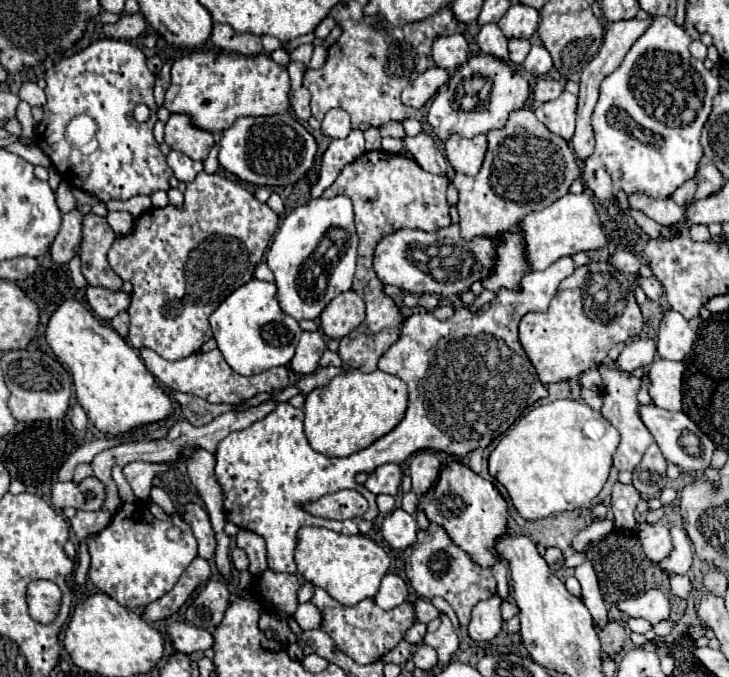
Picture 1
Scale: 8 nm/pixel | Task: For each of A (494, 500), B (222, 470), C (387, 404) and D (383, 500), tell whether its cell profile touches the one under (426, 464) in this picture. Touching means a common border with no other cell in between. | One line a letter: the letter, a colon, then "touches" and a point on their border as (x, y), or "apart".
A: touches (433, 483)
B: touches (419, 451)
C: apart
D: apart

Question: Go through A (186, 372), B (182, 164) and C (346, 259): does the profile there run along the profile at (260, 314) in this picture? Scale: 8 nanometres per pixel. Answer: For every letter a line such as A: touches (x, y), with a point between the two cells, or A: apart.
A: touches (240, 372)
B: apart
C: touches (276, 299)

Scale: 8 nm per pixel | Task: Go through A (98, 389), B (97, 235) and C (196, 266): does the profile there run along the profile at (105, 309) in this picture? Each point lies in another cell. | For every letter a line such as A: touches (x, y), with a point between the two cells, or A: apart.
A: touches (94, 314)
B: touches (104, 288)
C: touches (129, 303)

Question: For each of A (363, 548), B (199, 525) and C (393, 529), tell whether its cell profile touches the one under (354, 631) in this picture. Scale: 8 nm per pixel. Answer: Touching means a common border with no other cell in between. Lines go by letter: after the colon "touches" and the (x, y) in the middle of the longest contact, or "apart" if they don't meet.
A: touches (339, 601)
B: apart
C: apart

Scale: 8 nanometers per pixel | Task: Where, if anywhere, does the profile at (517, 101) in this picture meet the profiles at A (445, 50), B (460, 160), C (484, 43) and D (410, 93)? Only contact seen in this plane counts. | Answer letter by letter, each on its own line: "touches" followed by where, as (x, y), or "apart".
A: touches (460, 66)
B: touches (462, 136)
C: touches (495, 57)
D: touches (441, 86)

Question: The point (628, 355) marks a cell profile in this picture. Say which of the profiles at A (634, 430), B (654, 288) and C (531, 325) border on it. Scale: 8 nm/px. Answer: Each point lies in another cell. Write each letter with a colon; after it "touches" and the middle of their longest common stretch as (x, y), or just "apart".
A: touches (619, 369)
B: apart
C: touches (633, 338)

